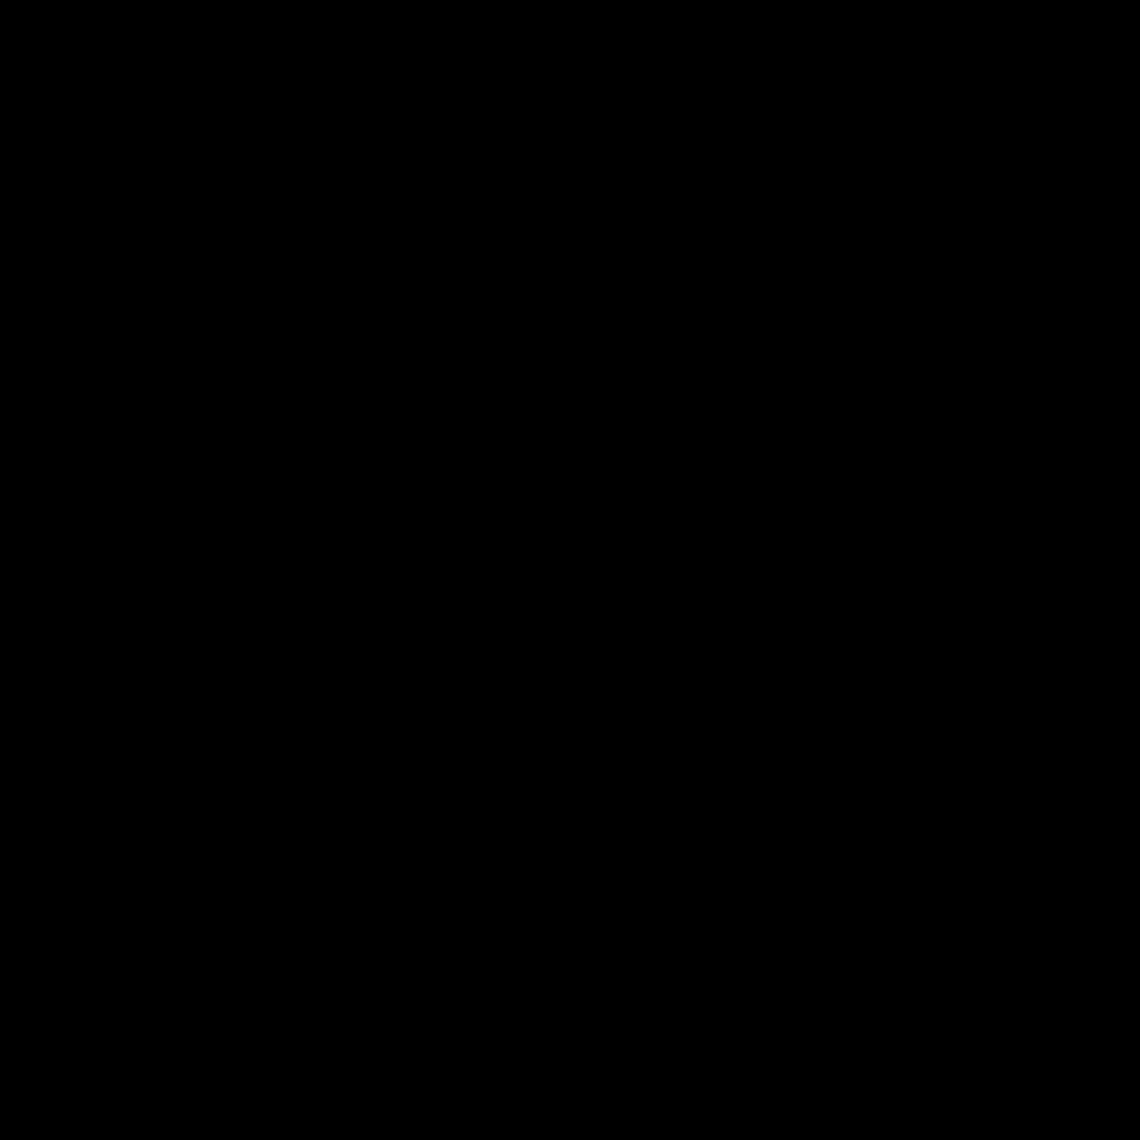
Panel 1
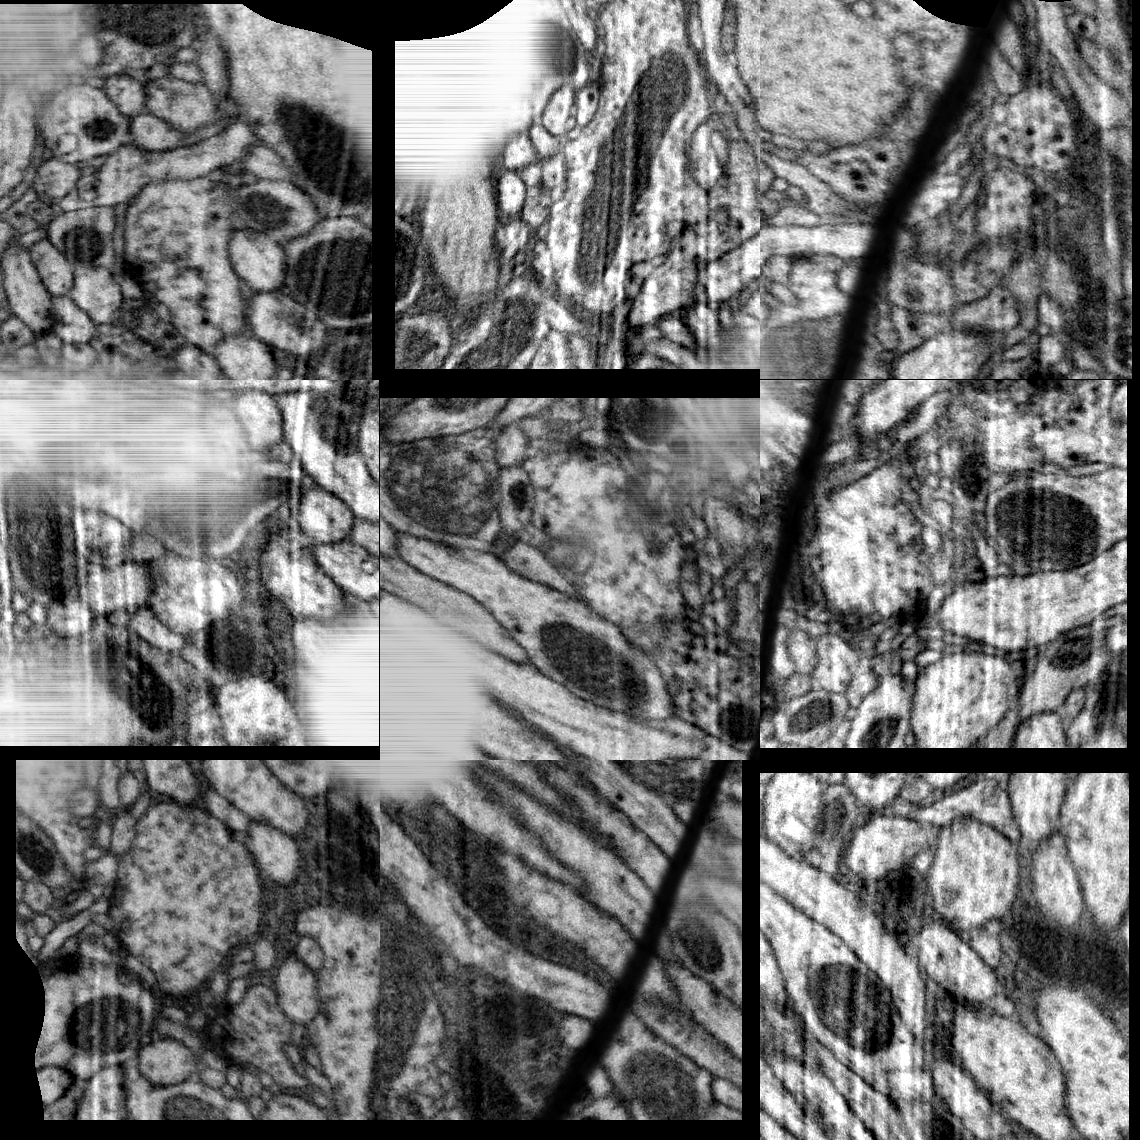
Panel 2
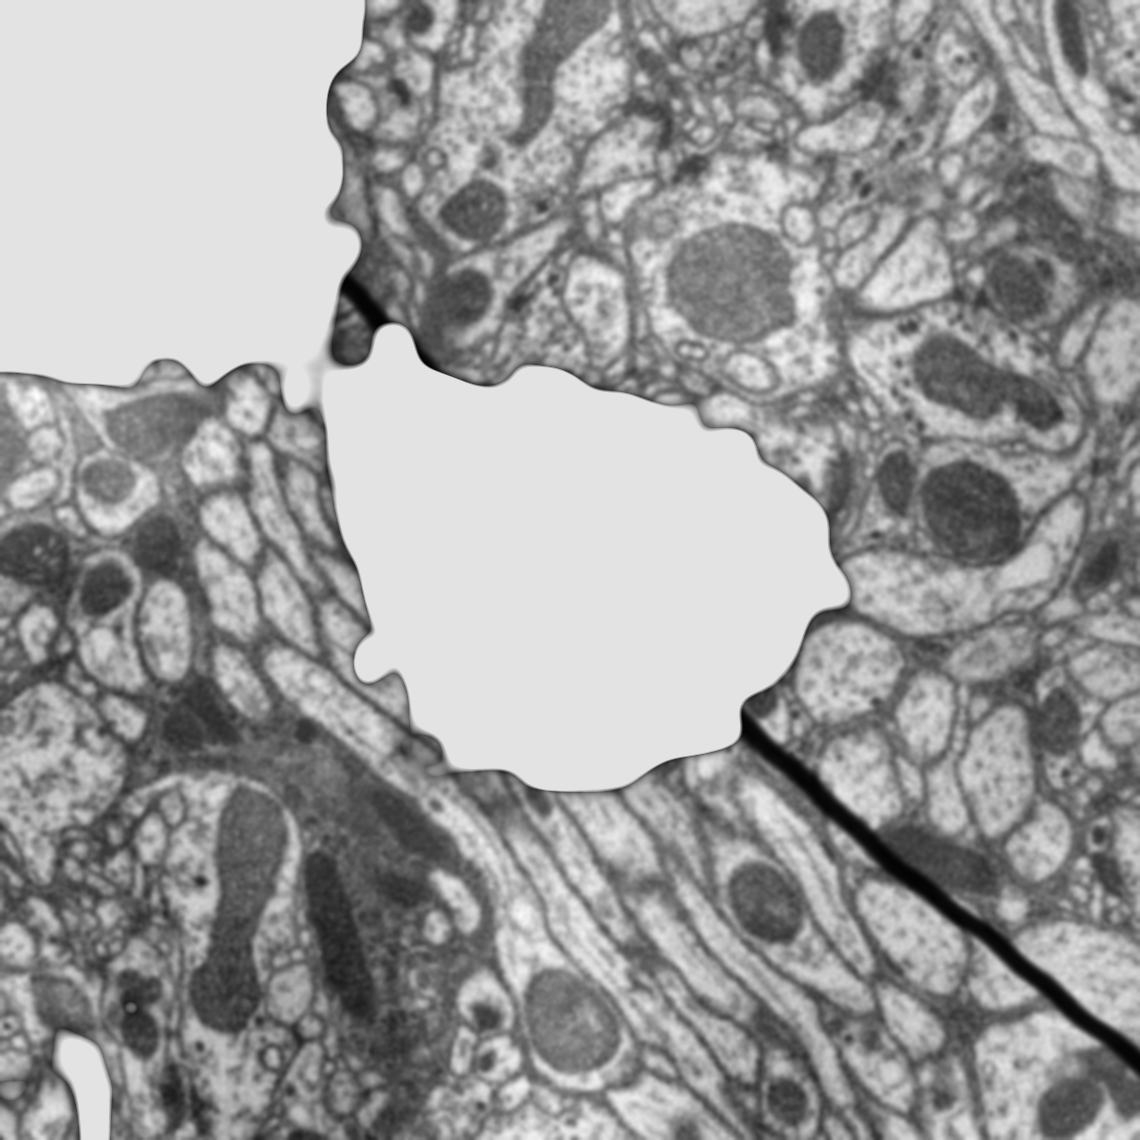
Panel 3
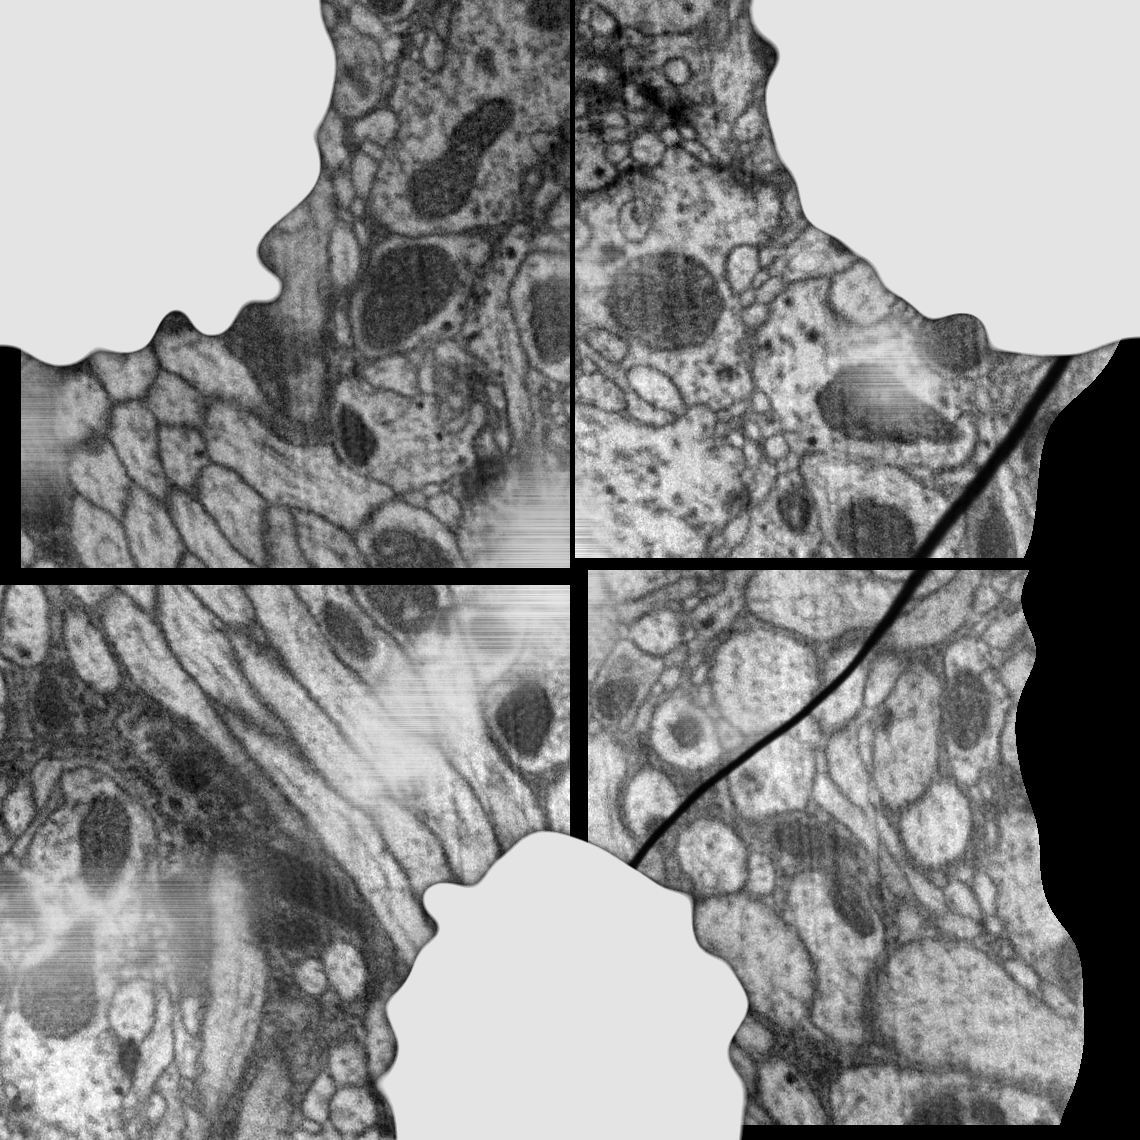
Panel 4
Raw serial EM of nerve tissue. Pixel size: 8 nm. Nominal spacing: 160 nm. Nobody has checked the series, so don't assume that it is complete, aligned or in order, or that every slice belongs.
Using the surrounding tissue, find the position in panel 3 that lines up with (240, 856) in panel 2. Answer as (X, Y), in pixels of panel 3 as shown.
(103, 744)

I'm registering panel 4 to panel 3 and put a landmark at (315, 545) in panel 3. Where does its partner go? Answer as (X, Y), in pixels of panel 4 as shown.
(209, 544)

